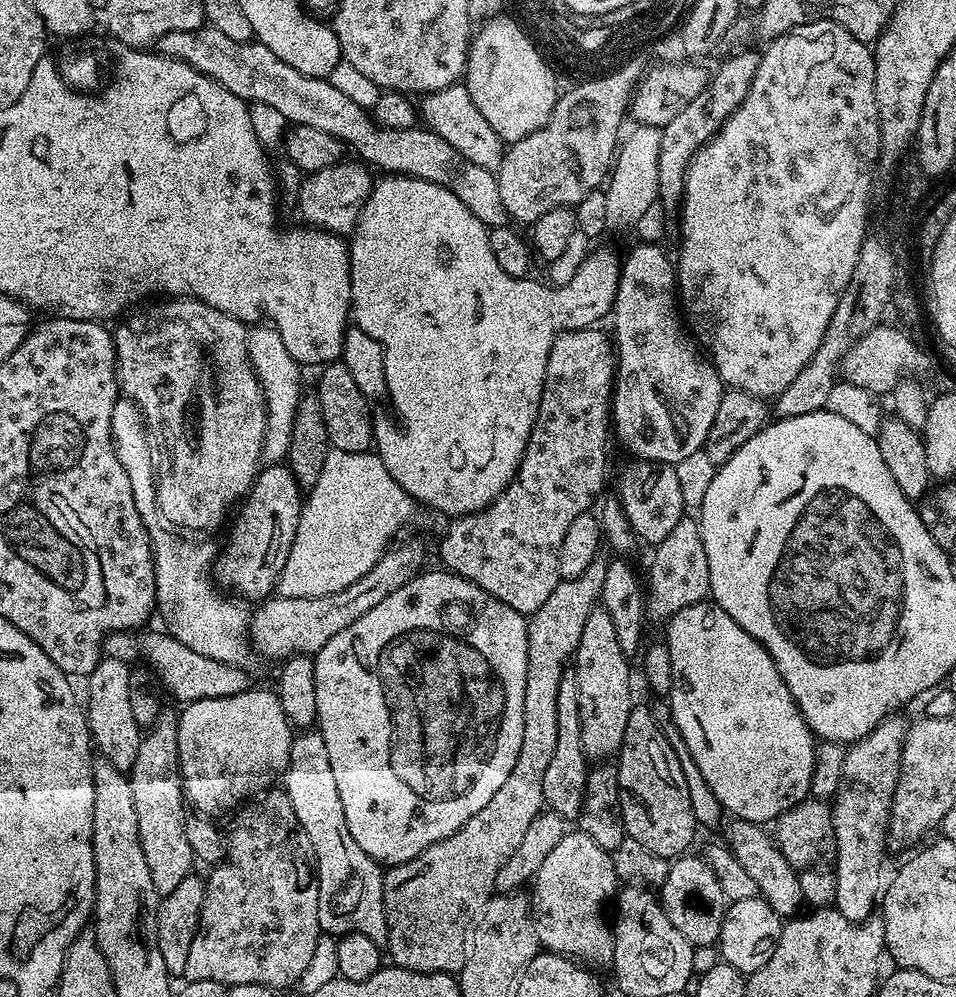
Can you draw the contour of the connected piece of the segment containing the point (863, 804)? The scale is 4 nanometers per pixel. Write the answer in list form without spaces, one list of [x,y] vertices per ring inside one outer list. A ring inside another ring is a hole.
[[[893,714],[872,733],[856,741],[847,749],[841,762],[840,785],[836,801],[831,801],[834,857],[836,856],[836,903],[842,918],[855,924],[862,923],[877,911],[882,896],[884,876],[884,843],[890,840],[892,799],[900,777],[900,759],[904,739],[910,727],[903,715]]]

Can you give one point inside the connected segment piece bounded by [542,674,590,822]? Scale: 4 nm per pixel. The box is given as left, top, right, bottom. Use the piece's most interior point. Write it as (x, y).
(563, 785)

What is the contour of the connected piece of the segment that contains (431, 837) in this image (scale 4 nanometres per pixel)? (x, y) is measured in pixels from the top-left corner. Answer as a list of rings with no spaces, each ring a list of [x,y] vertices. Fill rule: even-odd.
[[[421,571],[410,582],[406,582],[394,594],[382,598],[374,610],[362,614],[354,626],[346,626],[339,634],[334,634],[322,650],[314,653],[314,686],[318,694],[316,718],[318,731],[326,742],[326,755],[330,758],[330,770],[334,773],[334,782],[338,785],[338,798],[342,798],[342,814],[346,814],[346,826],[354,834],[354,842],[370,854],[381,865],[404,864],[413,860],[422,850],[432,844],[450,838],[494,794],[502,787],[502,782],[510,778],[514,762],[518,762],[518,750],[522,750],[522,730],[524,729],[524,699],[526,698],[526,670],[528,669],[528,620],[525,613],[506,606],[474,582],[455,572]]]

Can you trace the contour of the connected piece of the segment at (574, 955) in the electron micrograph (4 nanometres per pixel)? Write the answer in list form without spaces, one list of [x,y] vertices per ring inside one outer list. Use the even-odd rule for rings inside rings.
[[[579,830],[565,831],[562,842],[536,871],[536,889],[530,892],[532,925],[541,949],[567,956],[585,966],[611,965],[613,929],[604,925],[604,907],[617,895],[618,881],[612,853]]]

